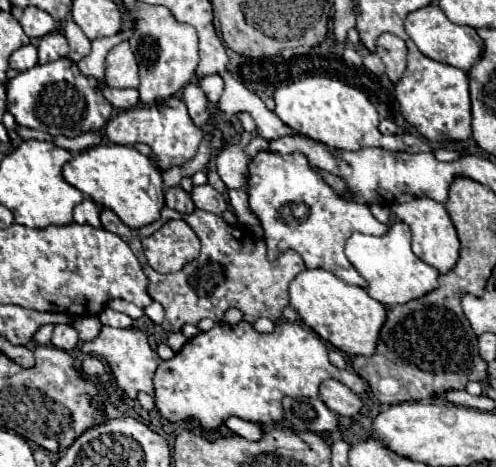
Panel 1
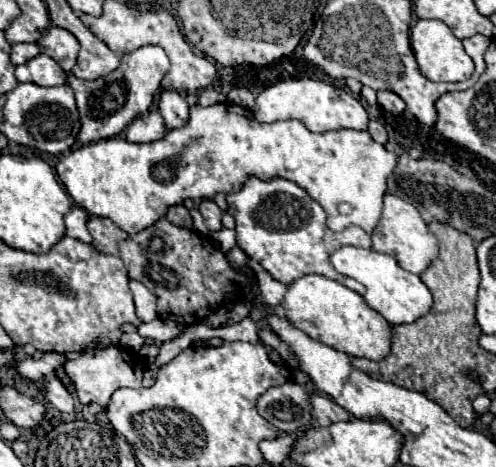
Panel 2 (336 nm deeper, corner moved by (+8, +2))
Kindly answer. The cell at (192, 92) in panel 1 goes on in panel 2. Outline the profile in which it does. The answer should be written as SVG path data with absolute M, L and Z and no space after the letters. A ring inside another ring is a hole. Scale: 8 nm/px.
M162 91L158 111L168 129L184 127L188 123L188 103L176 91Z

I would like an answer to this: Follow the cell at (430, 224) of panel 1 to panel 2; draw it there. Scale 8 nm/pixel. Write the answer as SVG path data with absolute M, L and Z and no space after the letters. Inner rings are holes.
M386 195L382 217L380 217L376 229L372 231L372 249L394 257L402 269L418 275L438 255L438 241L428 231L428 225L422 221L422 217L414 205L410 205L408 201L396 197L396 195Z

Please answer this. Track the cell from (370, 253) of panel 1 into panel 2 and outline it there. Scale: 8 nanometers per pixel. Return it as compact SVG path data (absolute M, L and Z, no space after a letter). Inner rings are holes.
M340 247L332 257L330 257L334 269L346 277L356 279L366 287L364 301L378 311L390 325L402 325L402 323L412 323L424 313L430 311L432 307L432 293L428 287L420 281L418 275L404 271L390 255L378 253L374 249L360 249L360 247Z

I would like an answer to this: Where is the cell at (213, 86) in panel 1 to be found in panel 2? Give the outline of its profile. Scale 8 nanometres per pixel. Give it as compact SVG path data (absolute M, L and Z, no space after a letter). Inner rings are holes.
M206 87L206 89L200 93L200 99L198 99L198 103L200 103L202 107L208 107L208 105L216 105L216 103L224 103L224 101L226 101L226 97L224 97L222 93L214 91L212 87Z

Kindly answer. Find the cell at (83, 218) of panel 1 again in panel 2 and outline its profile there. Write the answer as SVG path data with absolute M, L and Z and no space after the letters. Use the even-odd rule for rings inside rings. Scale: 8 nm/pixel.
M74 207L74 209L64 217L64 221L66 221L66 235L68 235L68 237L74 237L74 239L84 241L84 243L90 243L90 241L92 241L90 233L88 233L88 229L86 229L88 213L86 213L84 209Z

